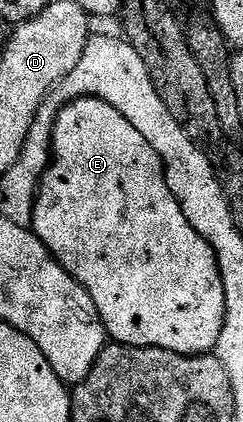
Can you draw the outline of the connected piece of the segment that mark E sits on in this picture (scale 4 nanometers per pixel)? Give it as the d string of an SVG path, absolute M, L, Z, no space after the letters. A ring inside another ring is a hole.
M77 98L60 110L51 133L49 165L39 182L39 193L35 195L35 210L31 214L30 229L34 230L35 235L45 244L51 257L56 258L87 289L112 343L120 346L152 346L178 354L193 355L210 354L218 347L227 309L225 284L221 280L217 256L206 240L195 231L193 224L185 220L181 204L177 204L173 192L169 192L163 162L157 152L149 148L149 140L145 140L145 136L141 136L141 132L137 132L137 128L133 128L133 124L129 124L129 120L121 116L121 112L117 112L117 108L105 104L99 98Z

